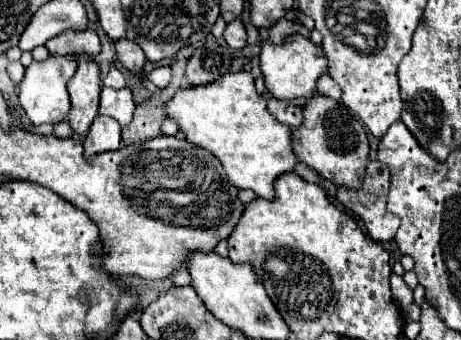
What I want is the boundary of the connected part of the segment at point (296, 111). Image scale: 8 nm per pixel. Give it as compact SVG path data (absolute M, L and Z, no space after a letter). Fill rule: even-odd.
M272 98L268 104L270 104L270 112L274 116L278 116L280 122L284 122L292 128L298 128L302 124L304 116L302 116L302 106L300 104L286 102L286 100L276 100L276 98Z

